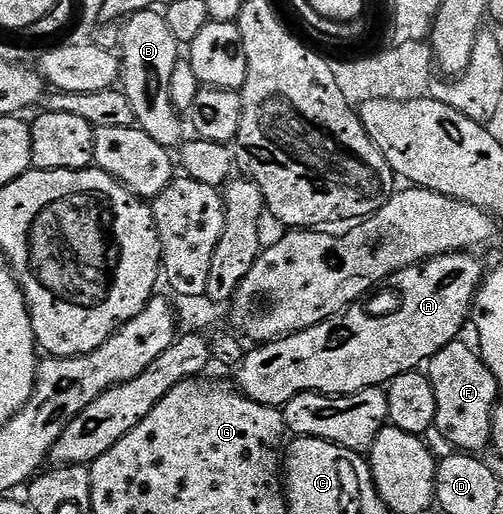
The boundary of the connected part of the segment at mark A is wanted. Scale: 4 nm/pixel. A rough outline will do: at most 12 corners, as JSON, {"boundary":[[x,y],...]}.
{"boundary":[[468,251],[395,274],[400,309],[360,307],[249,348],[239,392],[283,407],[419,370],[469,324]]}

